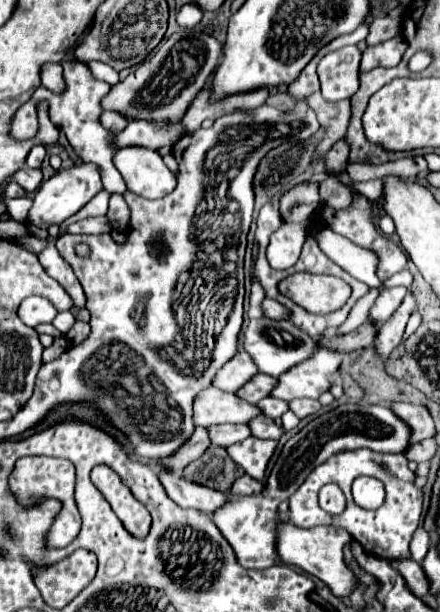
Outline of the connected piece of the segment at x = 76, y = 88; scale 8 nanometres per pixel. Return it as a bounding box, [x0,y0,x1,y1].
[34,61,128,195]

